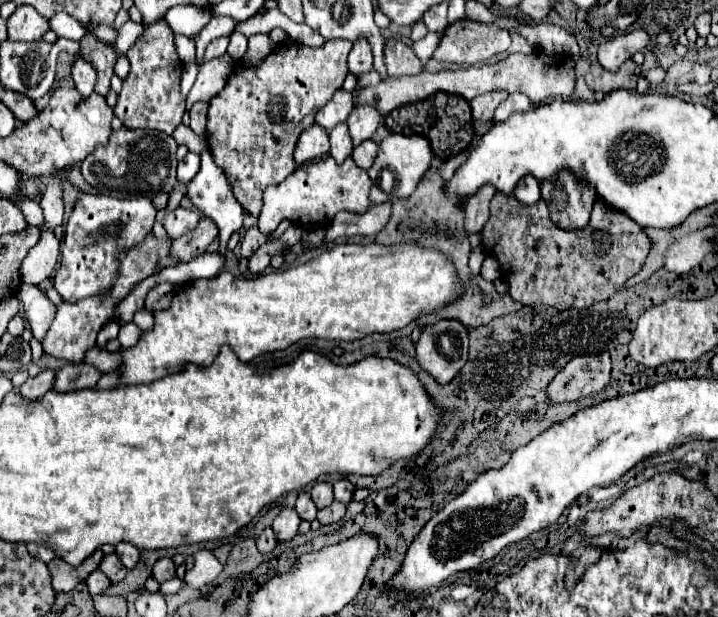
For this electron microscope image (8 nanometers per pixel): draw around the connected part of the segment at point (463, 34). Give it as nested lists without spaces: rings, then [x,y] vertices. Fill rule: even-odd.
[[[468,18],[450,24],[441,36],[433,58],[448,63],[476,65],[508,51],[510,33]]]

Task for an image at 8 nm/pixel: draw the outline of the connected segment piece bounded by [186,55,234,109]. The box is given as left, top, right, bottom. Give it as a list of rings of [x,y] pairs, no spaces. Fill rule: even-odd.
[[[222,55],[218,59],[212,59],[208,63],[199,66],[197,79],[186,99],[186,109],[190,109],[196,101],[210,101],[216,93],[224,89],[234,73],[234,61],[228,55]]]

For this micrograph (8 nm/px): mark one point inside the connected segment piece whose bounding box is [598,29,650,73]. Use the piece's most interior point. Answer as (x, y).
(611, 54)

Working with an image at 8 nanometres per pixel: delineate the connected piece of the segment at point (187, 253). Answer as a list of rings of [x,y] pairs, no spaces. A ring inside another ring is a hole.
[[[202,219],[198,227],[192,229],[188,235],[182,235],[180,239],[172,241],[168,257],[178,263],[190,263],[208,251],[208,245],[214,241],[214,237],[216,237],[216,225],[212,225],[210,219]]]

